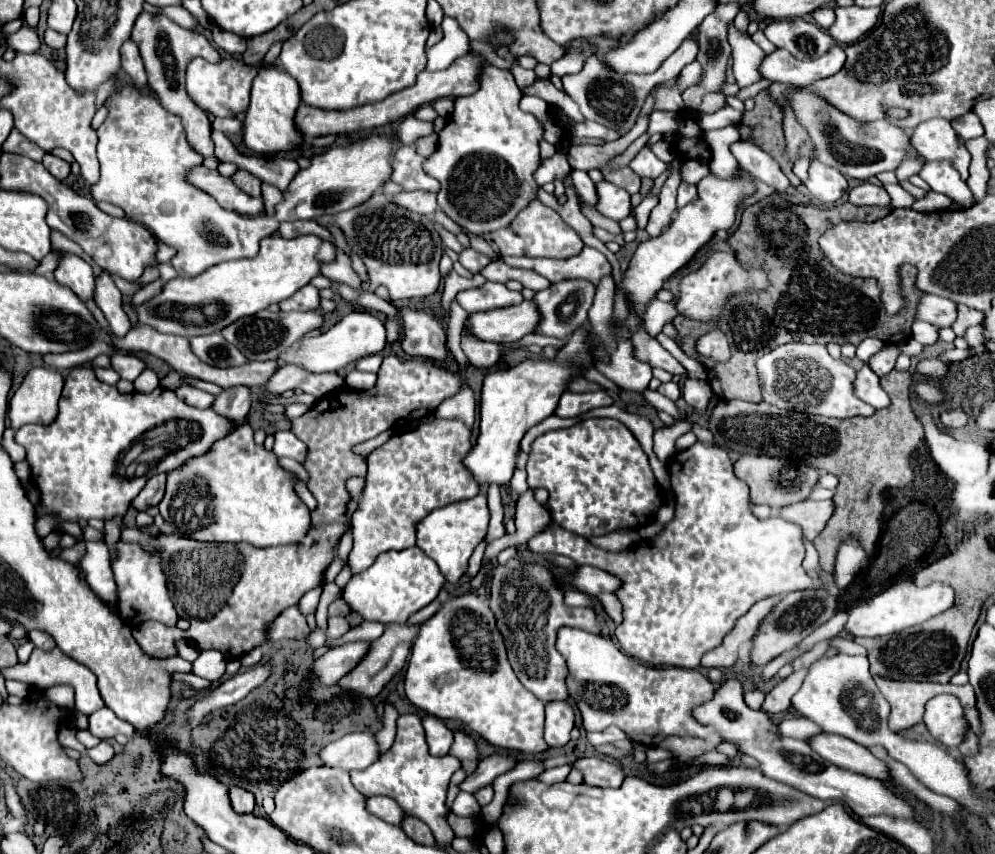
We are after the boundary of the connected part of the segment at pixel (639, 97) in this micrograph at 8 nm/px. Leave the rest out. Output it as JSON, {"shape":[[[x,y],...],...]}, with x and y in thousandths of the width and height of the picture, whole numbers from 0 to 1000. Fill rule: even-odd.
{"shape":[[[702,35],[695,37],[695,42],[691,42],[685,54],[665,73],[665,77],[655,84],[655,87],[637,87],[637,89],[621,89],[619,84],[609,84],[609,80],[605,80],[605,70],[603,66],[595,66],[587,82],[581,84],[581,87],[571,87],[571,89],[565,89],[565,96],[567,96],[567,108],[583,124],[583,131],[589,141],[597,141],[597,143],[603,143],[611,150],[625,150],[625,157],[631,157],[637,145],[639,145],[639,138],[647,124],[647,117],[651,112],[651,108],[663,98],[663,96],[671,96],[675,91],[679,91],[683,87],[683,82],[693,75],[699,63],[702,63],[702,49],[699,49],[699,40]]]}

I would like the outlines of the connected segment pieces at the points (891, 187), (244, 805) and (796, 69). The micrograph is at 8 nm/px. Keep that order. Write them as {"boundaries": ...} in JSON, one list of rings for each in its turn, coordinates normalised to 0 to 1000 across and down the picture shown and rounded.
{"boundaries":[[[[890,215],[888,222],[894,227],[896,234],[896,244],[917,244],[917,239],[921,237],[921,232],[917,227],[913,227],[907,218],[903,215]]],[[[233,920],[231,923],[231,937],[233,937],[233,944],[237,951],[253,951],[255,948],[255,930],[245,925],[245,923]]],[[[838,52],[828,66],[820,70],[812,70],[812,73],[800,70],[798,66],[794,66],[794,61],[782,56],[776,63],[768,66],[762,84],[766,91],[774,96],[790,96],[790,98],[808,101],[808,98],[826,94],[830,89],[836,89],[838,84],[846,80],[848,73],[850,73],[850,63],[848,59],[844,59],[842,52]]]]}

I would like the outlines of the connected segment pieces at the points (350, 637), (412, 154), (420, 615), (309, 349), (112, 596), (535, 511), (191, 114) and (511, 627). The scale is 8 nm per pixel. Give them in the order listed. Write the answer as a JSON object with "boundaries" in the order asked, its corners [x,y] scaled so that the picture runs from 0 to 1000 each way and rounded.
{"boundaries":[[[[364,728],[358,735],[352,735],[352,740],[348,740],[344,747],[340,749],[330,749],[330,754],[334,756],[342,756],[348,752],[358,752],[358,749],[378,749],[384,740],[386,740],[386,731],[384,728]]],[[[402,171],[398,178],[396,178],[396,187],[394,187],[394,197],[396,197],[396,204],[394,204],[394,213],[402,215],[406,222],[426,222],[426,225],[440,225],[440,211],[432,208],[426,199],[424,199],[424,192],[426,192],[428,185],[420,183],[418,180],[418,171]]],[[[437,701],[430,710],[426,711],[418,719],[414,720],[410,725],[409,730],[415,732],[422,732],[428,726],[430,726],[432,722],[434,722],[442,712],[443,712],[442,705],[439,701]]],[[[352,365],[340,379],[336,379],[330,389],[322,391],[320,396],[302,398],[299,407],[289,410],[287,415],[281,417],[279,429],[283,431],[285,426],[295,424],[295,426],[306,429],[312,436],[342,436],[366,417],[382,415],[386,405],[388,405],[388,384],[384,375],[376,370],[374,365]]],[[[86,635],[86,651],[80,660],[86,670],[90,689],[94,689],[109,710],[117,707],[117,681],[105,635]]],[[[533,571],[519,588],[519,623],[492,635],[488,639],[485,659],[492,659],[508,642],[529,637],[535,628],[547,623],[553,611],[553,600],[537,585],[537,571]]],[[[143,14],[135,28],[133,47],[139,52],[141,66],[145,70],[145,80],[149,87],[149,101],[159,110],[163,124],[169,131],[175,131],[183,138],[183,148],[187,152],[189,166],[197,178],[201,178],[205,185],[215,180],[215,166],[213,166],[213,148],[209,133],[187,110],[187,77],[195,68],[205,68],[213,75],[219,75],[223,68],[219,59],[199,37],[185,35],[177,26],[173,26],[165,16],[149,16]]],[[[523,649],[494,667],[492,714],[498,721],[498,733],[507,745],[511,773],[521,796],[547,822],[571,817],[571,780],[559,761],[559,742],[567,733],[583,735],[593,742],[605,742],[605,728],[601,726],[599,717],[591,712],[569,710],[567,691],[559,681],[557,672],[545,660],[529,658]]]]}

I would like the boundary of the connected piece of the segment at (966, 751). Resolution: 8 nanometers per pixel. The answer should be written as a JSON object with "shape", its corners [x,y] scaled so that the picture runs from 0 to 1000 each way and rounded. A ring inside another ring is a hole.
{"shape":[[[976,852],[971,856],[969,867],[963,877],[969,885],[977,885],[983,881],[983,863]]]}

